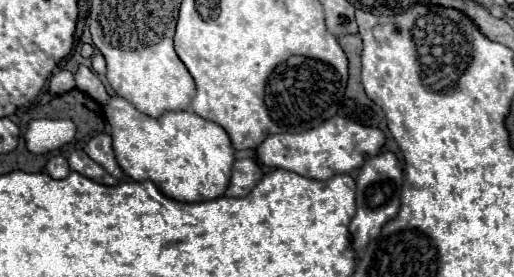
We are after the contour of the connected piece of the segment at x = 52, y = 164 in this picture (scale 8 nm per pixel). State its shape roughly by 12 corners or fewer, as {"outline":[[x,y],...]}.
{"outline":[[52,156],[46,172],[62,180],[70,174],[70,166],[62,156]]}

